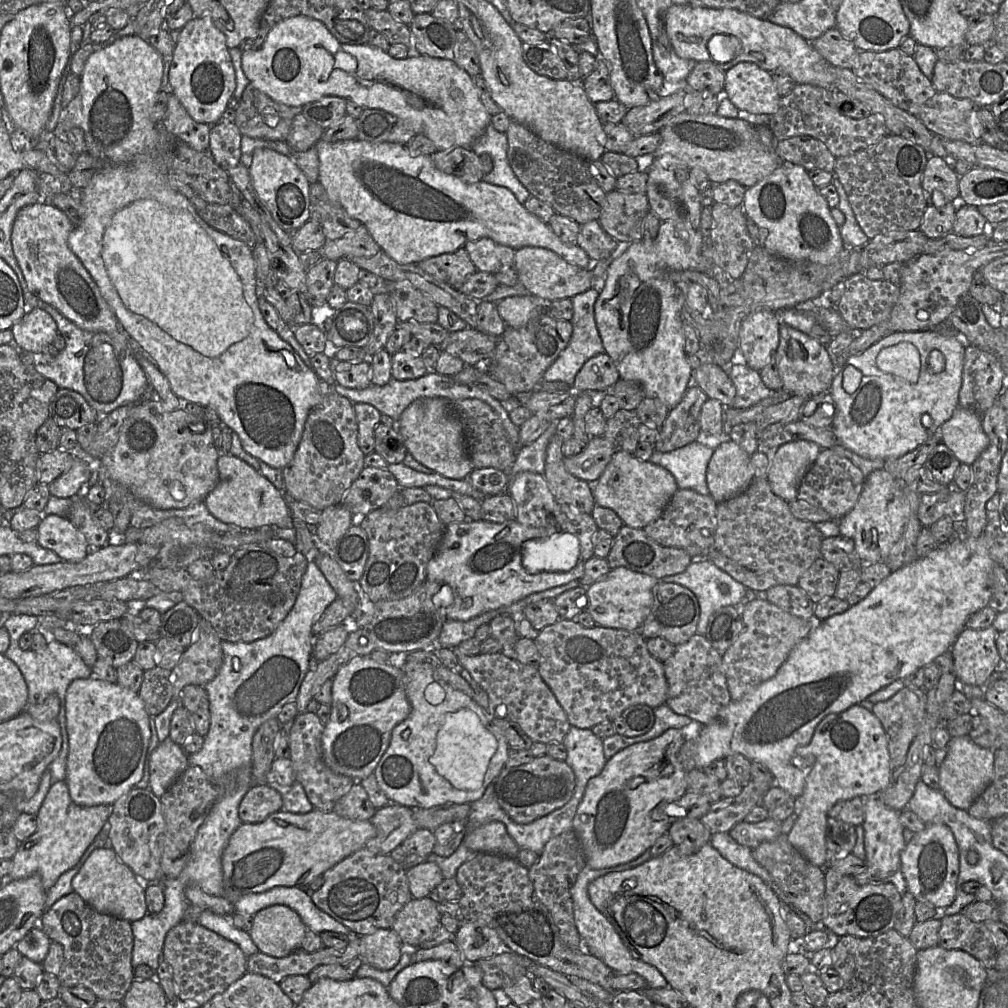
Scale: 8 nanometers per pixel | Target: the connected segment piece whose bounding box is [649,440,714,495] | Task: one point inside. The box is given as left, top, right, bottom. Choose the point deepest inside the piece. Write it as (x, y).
(688, 464)

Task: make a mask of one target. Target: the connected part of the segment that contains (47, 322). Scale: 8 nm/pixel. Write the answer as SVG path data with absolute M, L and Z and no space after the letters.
M34 308L24 314L10 329L20 351L40 353L53 344L58 334L57 324L52 316L43 309Z

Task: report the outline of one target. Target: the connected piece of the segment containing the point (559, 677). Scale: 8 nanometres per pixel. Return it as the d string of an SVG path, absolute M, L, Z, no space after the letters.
M559 619L537 632L534 642L539 653L539 674L554 693L571 726L591 729L599 723L612 722L632 705L645 704L654 709L667 700L668 683L663 662L650 654L646 639L637 630L627 631L599 625L585 628L574 620Z

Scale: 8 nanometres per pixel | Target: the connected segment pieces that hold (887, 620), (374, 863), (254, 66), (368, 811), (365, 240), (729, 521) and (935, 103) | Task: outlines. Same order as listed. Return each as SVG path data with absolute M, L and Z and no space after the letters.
M984 532L978 537L952 538L947 543L940 543L940 546L924 557L919 557L916 561L893 570L891 574L860 602L850 606L845 612L832 615L824 620L816 621L808 635L797 643L791 650L787 659L779 668L775 676L759 685L752 692L749 692L741 700L733 701L722 708L715 718L708 724L702 725L700 722L692 720L688 725L691 740L686 740L680 750L680 761L689 772L692 769L703 769L712 762L725 759L730 755L740 754L749 761L763 764L774 776L774 786L778 786L787 791L793 798L802 796L805 788L805 779L811 771L811 767L799 769L793 764L793 758L797 747L806 746L811 742L815 729L824 717L829 714L839 714L846 711L851 706L859 704L867 699L871 694L888 686L896 680L903 680L920 668L924 668L943 653L950 650L959 634L966 627L968 618L981 608L988 606L990 591L987 587L988 573L991 569L993 559L990 556L987 539Z
M366 847L346 857L323 875L323 886L311 895L313 903L326 914L347 927L353 935L364 936L379 929L390 929L398 912L413 899L406 870L390 854L379 855Z
M297 15L289 17L277 23L268 33L264 43L257 49L247 49L242 51L242 70L249 82L259 91L269 96L272 100L287 106L304 106L308 103L317 101L325 96L338 96L345 100L351 100L364 108L376 108L391 113L404 122L408 123L416 134L423 134L428 137L438 148L438 151L446 150L451 147L471 148L471 145L484 133L490 124L492 115L482 104L478 91L475 88L473 78L453 60L420 55L418 57L407 57L405 59L394 59L387 52L377 46L345 44L329 31L321 21L305 16Z
M355 782L350 791L335 803L333 809L341 817L357 821L371 820L376 810L360 782Z
M365 226L337 240L327 240L319 250L323 259L339 261L354 257L372 257L381 250Z
M754 478L743 492L717 503L716 517L714 542L707 558L751 591L765 592L775 585L797 585L801 575L817 558L822 557L822 533L815 523L793 516L789 502L772 491L767 478Z
M936 92L926 101L917 117L932 133L943 139L980 144L984 128L977 108L969 99Z

